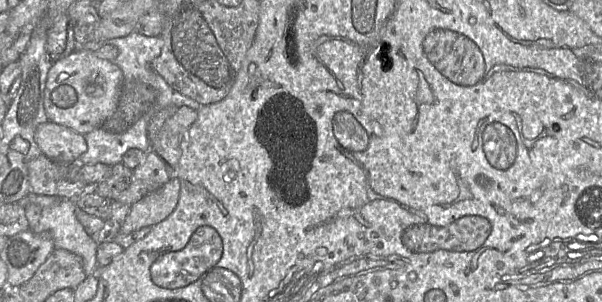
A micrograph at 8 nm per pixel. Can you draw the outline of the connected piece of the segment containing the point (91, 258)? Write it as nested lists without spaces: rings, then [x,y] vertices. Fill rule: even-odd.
[[[62,199],[55,206],[42,209],[38,224],[30,228],[36,234],[48,234],[56,249],[66,249],[83,259],[88,276],[99,269],[96,259],[98,244],[89,236],[76,216],[74,200]]]

